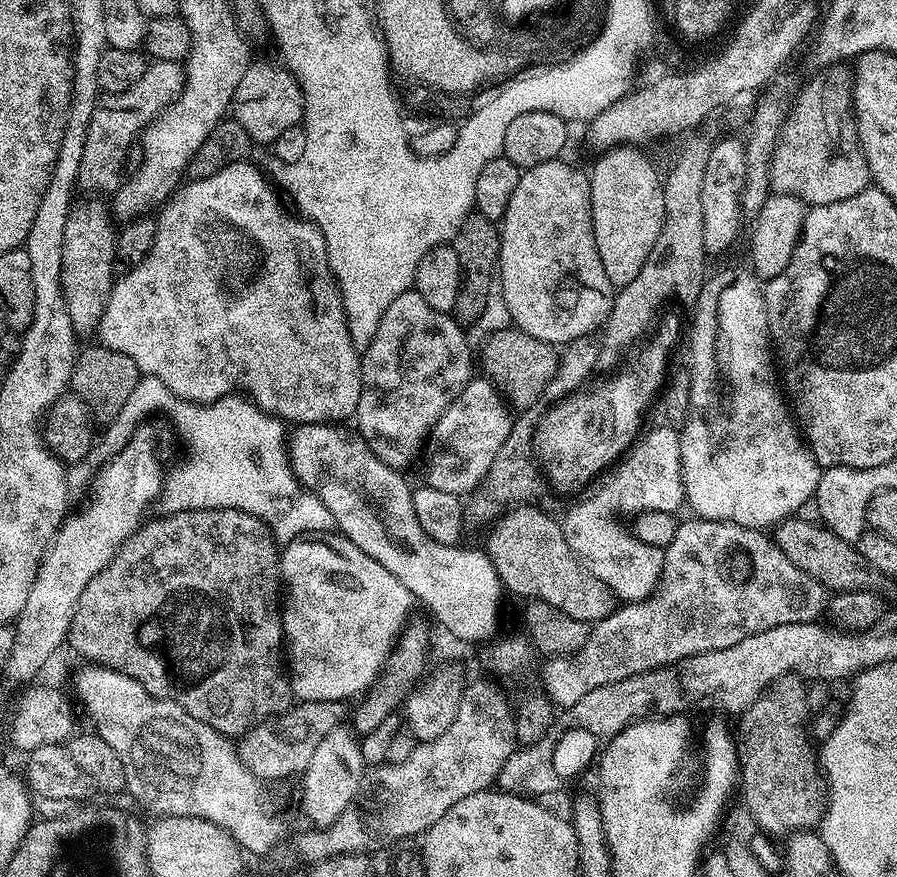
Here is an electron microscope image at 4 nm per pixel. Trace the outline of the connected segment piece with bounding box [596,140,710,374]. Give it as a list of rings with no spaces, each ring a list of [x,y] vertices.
[[[704,140],[686,145],[681,150],[680,157],[673,162],[668,176],[666,172],[663,177],[662,234],[658,234],[658,242],[654,242],[654,250],[650,250],[650,258],[646,258],[646,266],[638,270],[634,282],[615,293],[608,319],[602,325],[604,337],[598,340],[596,366],[601,373],[611,373],[625,359],[629,349],[649,331],[650,325],[661,311],[660,304],[667,300],[681,300],[688,306],[695,305],[704,288],[706,253],[702,242],[702,178],[706,175],[709,147],[709,141]]]

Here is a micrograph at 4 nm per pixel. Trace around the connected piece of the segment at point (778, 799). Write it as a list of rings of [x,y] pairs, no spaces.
[[[783,676],[753,702],[739,717],[740,736],[738,732],[738,788],[744,791],[743,807],[754,818],[761,833],[769,832],[772,836],[791,837],[797,832],[815,829],[824,818],[826,807],[826,777],[818,759],[818,748],[812,745],[808,737],[808,719],[810,713],[805,681],[799,676]]]

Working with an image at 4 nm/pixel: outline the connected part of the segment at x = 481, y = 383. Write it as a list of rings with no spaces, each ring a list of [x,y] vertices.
[[[469,380],[462,394],[458,394],[458,398],[450,402],[442,418],[438,418],[438,422],[432,427],[432,435],[426,441],[427,487],[446,490],[446,494],[461,498],[475,493],[486,478],[486,470],[490,470],[498,450],[502,450],[502,442],[506,442],[506,434],[510,434],[513,419],[505,397],[491,380]]]

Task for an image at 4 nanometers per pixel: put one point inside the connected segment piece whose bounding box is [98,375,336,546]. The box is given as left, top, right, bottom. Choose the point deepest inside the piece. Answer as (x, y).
(237, 458)

